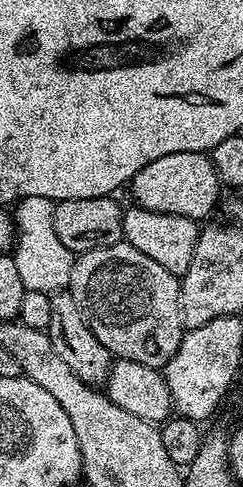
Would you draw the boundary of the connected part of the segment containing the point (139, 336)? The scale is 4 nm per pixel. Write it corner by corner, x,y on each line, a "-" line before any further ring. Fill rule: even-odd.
125,242
83,252
75,259
68,291
72,298
76,298
90,332
96,334
111,357
161,369
176,354
184,335
180,280
164,270
164,266
152,262
148,254
140,254
140,250

